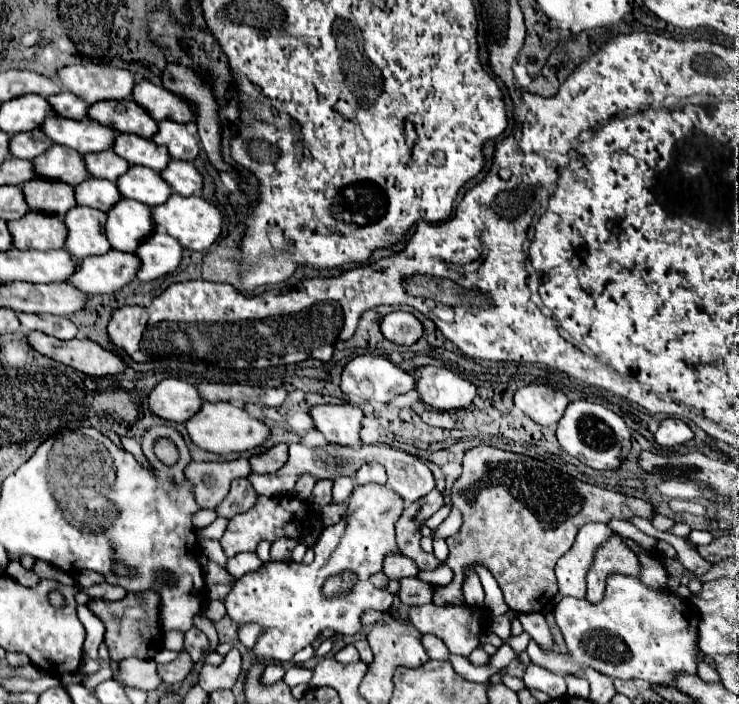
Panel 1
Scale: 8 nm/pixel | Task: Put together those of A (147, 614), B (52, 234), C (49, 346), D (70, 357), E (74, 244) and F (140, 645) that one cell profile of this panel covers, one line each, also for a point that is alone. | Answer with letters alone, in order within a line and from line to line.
A F
B
C D
E

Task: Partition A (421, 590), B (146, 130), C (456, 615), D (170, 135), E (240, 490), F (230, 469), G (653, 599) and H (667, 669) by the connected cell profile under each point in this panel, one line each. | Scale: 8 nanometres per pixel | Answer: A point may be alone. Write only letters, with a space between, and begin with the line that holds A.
A
B
C
D
E
F
G H

